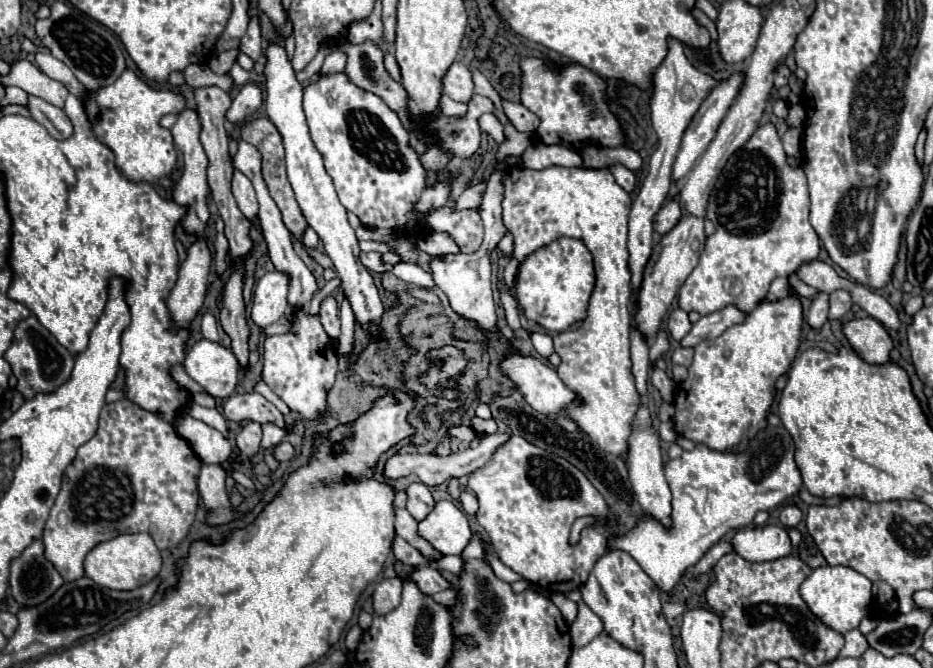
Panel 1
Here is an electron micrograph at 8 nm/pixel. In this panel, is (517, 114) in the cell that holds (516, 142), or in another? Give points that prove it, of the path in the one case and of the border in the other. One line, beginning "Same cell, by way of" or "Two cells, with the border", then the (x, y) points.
Two cells, with the border (500, 101), (504, 115), (508, 118), (508, 121), (515, 127), (515, 129), (517, 129), (517, 131), (519, 131), (520, 133), (533, 134)

